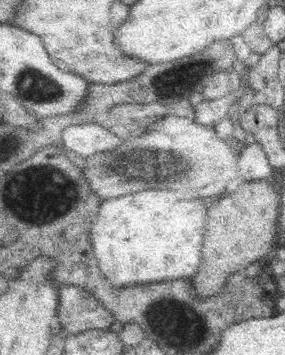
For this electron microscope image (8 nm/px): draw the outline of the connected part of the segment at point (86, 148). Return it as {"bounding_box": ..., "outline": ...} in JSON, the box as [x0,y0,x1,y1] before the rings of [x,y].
{"bounding_box":[60,124,120,158],"outline":[[[95,124],[69,125],[62,130],[60,141],[66,149],[81,155],[83,158],[97,153],[109,152],[120,145],[118,135],[112,135],[110,131]]]}

